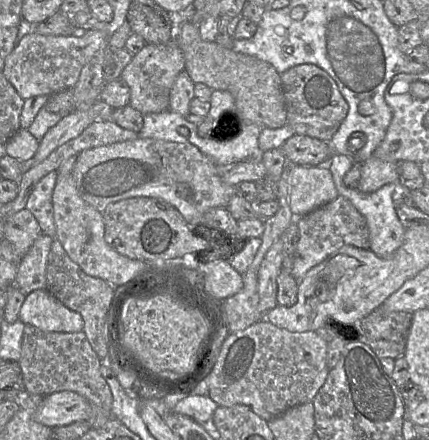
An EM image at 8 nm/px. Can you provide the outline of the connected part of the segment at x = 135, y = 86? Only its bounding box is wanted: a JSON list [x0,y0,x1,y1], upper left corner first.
[120,39,185,113]

